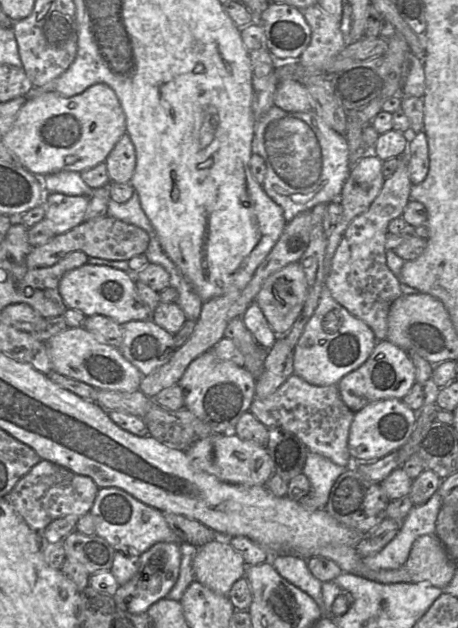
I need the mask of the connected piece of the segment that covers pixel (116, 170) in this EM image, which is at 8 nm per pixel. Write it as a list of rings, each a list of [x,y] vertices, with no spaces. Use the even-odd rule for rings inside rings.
[[[125,133],[115,144],[104,161],[110,183],[130,183],[135,169],[135,149],[130,137]]]

